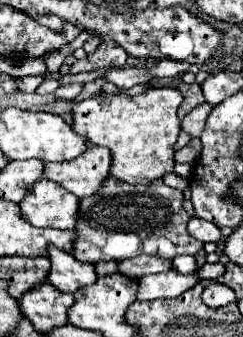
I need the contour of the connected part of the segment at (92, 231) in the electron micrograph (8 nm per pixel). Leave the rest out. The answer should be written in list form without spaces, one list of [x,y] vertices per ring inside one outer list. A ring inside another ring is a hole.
[[[105,178],[101,184],[101,190],[97,190],[95,196],[79,200],[77,210],[77,224],[75,224],[75,242],[73,242],[73,258],[79,262],[97,264],[101,260],[125,260],[141,254],[159,256],[165,260],[171,260],[181,254],[197,254],[203,250],[203,242],[197,242],[187,232],[187,222],[191,216],[183,210],[183,192],[169,188],[163,184],[163,180],[153,180],[151,184],[135,184],[129,186],[127,182],[117,182],[115,178]]]

